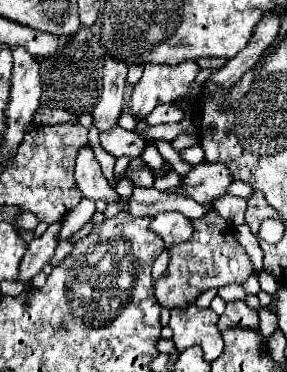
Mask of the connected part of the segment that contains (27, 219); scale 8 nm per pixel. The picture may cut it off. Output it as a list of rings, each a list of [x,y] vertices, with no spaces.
[[[23,212],[21,218],[19,218],[19,222],[17,222],[17,228],[19,230],[35,230],[37,224],[39,224],[37,216],[33,216],[31,212]]]

